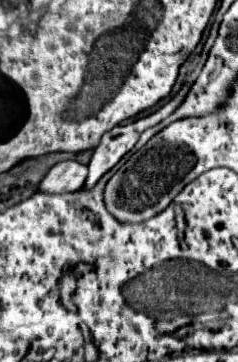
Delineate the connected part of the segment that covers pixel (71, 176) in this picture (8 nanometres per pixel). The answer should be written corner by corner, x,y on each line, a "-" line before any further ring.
76,160
62,161
40,182
40,190
50,193
72,192
84,184
86,176
88,176
86,164
80,164

